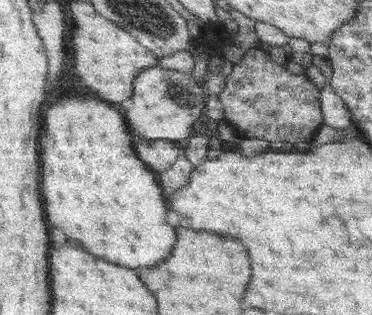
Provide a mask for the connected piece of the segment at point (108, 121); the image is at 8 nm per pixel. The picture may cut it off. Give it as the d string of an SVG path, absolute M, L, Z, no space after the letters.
M56 94L56 99L52 99L51 104L46 108L46 133L48 137L48 141L42 141L43 145L43 161L44 161L44 197L47 201L48 208L48 219L58 227L58 229L62 229L62 231L66 231L72 239L78 239L78 241L82 241L80 243L86 250L90 251L90 253L94 253L98 255L98 257L104 257L104 259L108 259L108 261L112 261L112 263L116 263L116 265L124 265L124 267L130 267L130 269L146 269L146 267L156 267L156 265L160 265L160 263L164 263L170 255L172 255L172 251L174 251L174 245L176 245L176 241L178 241L178 233L176 233L176 229L172 229L170 227L170 223L168 223L168 205L166 205L166 199L164 199L164 192L162 191L162 187L160 187L161 181L158 181L158 177L156 177L156 173L154 171L150 171L150 166L143 161L142 158L138 157L137 149L134 149L134 141L132 141L132 135L130 135L130 131L128 131L128 124L126 123L126 119L124 119L125 115L120 115L120 111L118 109L112 109L112 105L108 105L108 103L104 103L104 101L94 101L94 99L82 99L82 97L64 97L64 99L58 99L58 94Z

